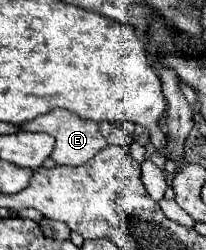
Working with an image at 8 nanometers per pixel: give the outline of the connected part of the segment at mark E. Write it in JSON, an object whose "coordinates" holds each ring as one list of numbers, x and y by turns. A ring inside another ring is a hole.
{"coordinates":[[52,110,48,114,42,114,26,124,20,124,20,130,28,130,28,132,46,132,50,136,54,136,56,144,54,144,54,152,50,154,50,158,56,164,68,164,68,166,80,166,86,164,94,154,98,154,102,148,106,146,116,146,116,144,132,144,132,136,126,134,118,124,110,124,110,122,98,122,92,124,92,120,82,120,80,116,74,116,72,112,66,110]]}

